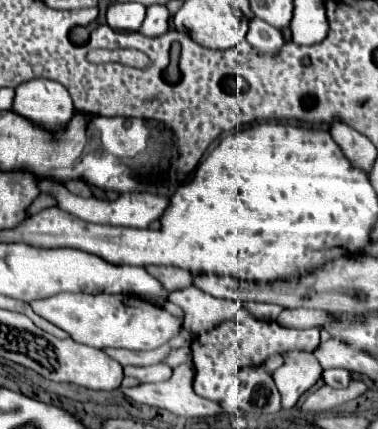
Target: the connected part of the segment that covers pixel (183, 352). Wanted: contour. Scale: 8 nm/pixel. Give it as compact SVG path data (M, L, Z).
M173 349L173 351L169 353L169 357L165 359L165 363L171 365L171 367L181 365L183 361L189 361L189 349Z

